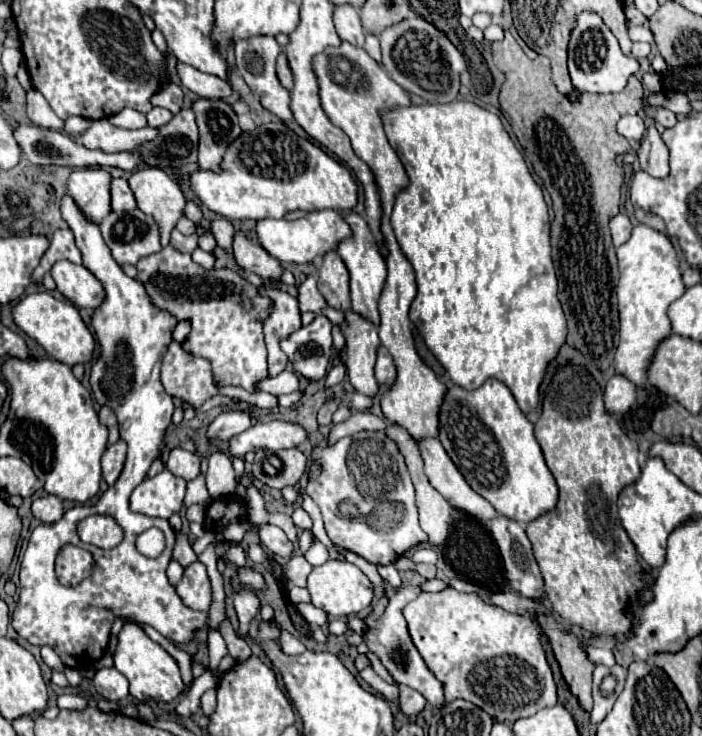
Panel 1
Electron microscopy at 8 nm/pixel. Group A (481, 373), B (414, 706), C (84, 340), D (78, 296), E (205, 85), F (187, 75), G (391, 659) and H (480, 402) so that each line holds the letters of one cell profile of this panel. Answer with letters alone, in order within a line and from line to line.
A
B
C
D
E F
G
H

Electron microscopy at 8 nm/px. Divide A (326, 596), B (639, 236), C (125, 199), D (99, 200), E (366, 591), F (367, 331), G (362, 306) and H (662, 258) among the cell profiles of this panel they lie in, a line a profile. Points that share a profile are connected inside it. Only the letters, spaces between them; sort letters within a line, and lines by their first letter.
A E
B H
C
D
F
G

